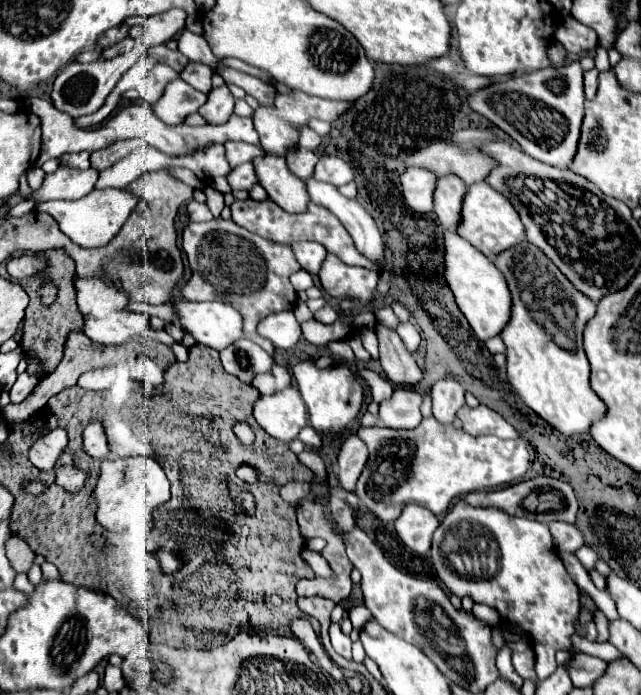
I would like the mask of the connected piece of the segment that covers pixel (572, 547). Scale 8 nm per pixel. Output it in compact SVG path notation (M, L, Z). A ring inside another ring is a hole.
M552 521L548 523L548 527L558 551L576 551L580 549L580 545L584 545L584 537L576 529L576 525L564 521Z

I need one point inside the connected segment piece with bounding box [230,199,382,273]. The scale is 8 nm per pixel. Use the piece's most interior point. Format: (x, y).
(265, 218)

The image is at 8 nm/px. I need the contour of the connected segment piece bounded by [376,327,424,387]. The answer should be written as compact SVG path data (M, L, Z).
M376 327L376 335L380 341L380 363L388 381L394 387L418 387L424 373L406 351L400 337L384 327Z

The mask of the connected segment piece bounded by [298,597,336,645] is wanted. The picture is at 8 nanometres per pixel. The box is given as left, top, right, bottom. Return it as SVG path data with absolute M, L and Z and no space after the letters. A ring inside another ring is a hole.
M308 597L308 599L298 599L298 607L300 607L300 611L304 615L310 615L310 617L320 621L321 632L325 636L325 643L330 645L330 617L334 607L336 607L336 603L330 601L330 599L324 599L324 597Z

